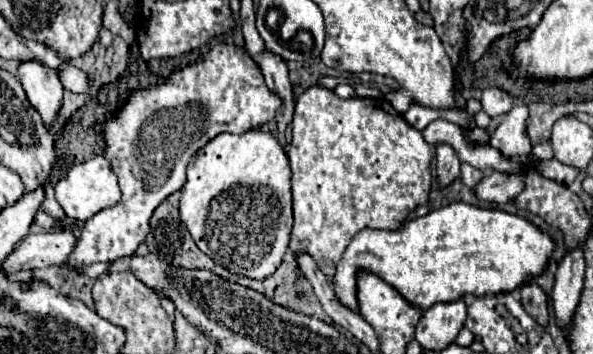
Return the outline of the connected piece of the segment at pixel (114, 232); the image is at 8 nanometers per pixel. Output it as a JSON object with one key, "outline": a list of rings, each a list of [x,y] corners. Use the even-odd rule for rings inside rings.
{"outline":[[[227,44],[213,46],[197,64],[167,76],[165,84],[133,92],[131,98],[123,104],[123,108],[119,108],[115,116],[101,124],[101,134],[107,142],[103,154],[111,160],[115,172],[119,172],[119,186],[123,198],[117,206],[105,208],[103,212],[97,212],[85,222],[79,244],[67,260],[67,270],[77,274],[83,266],[91,266],[95,262],[113,262],[121,256],[133,256],[133,252],[147,234],[147,220],[151,218],[151,212],[169,194],[177,192],[185,184],[187,164],[195,156],[195,152],[221,132],[239,134],[273,120],[279,106],[281,100],[273,92],[269,92],[259,66],[243,50]]]}

